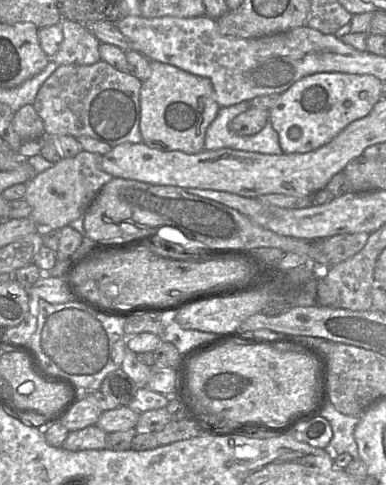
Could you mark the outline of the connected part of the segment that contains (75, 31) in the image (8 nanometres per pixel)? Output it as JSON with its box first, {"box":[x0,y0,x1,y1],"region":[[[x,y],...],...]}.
{"box":[53,19,100,65],"region":[[[61,19],[63,41],[53,57],[57,65],[91,65],[100,58],[100,41],[82,24]]]}

